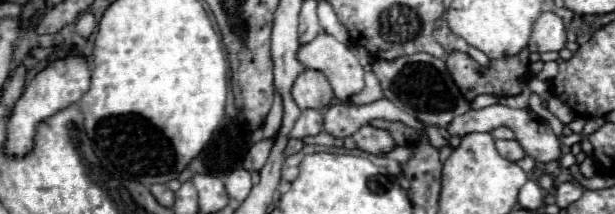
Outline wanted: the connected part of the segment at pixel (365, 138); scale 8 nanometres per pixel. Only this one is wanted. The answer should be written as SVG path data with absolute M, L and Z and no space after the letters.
M363 126L353 134L353 140L359 150L371 152L371 154L385 154L389 152L395 142L387 130L379 130L373 126Z

